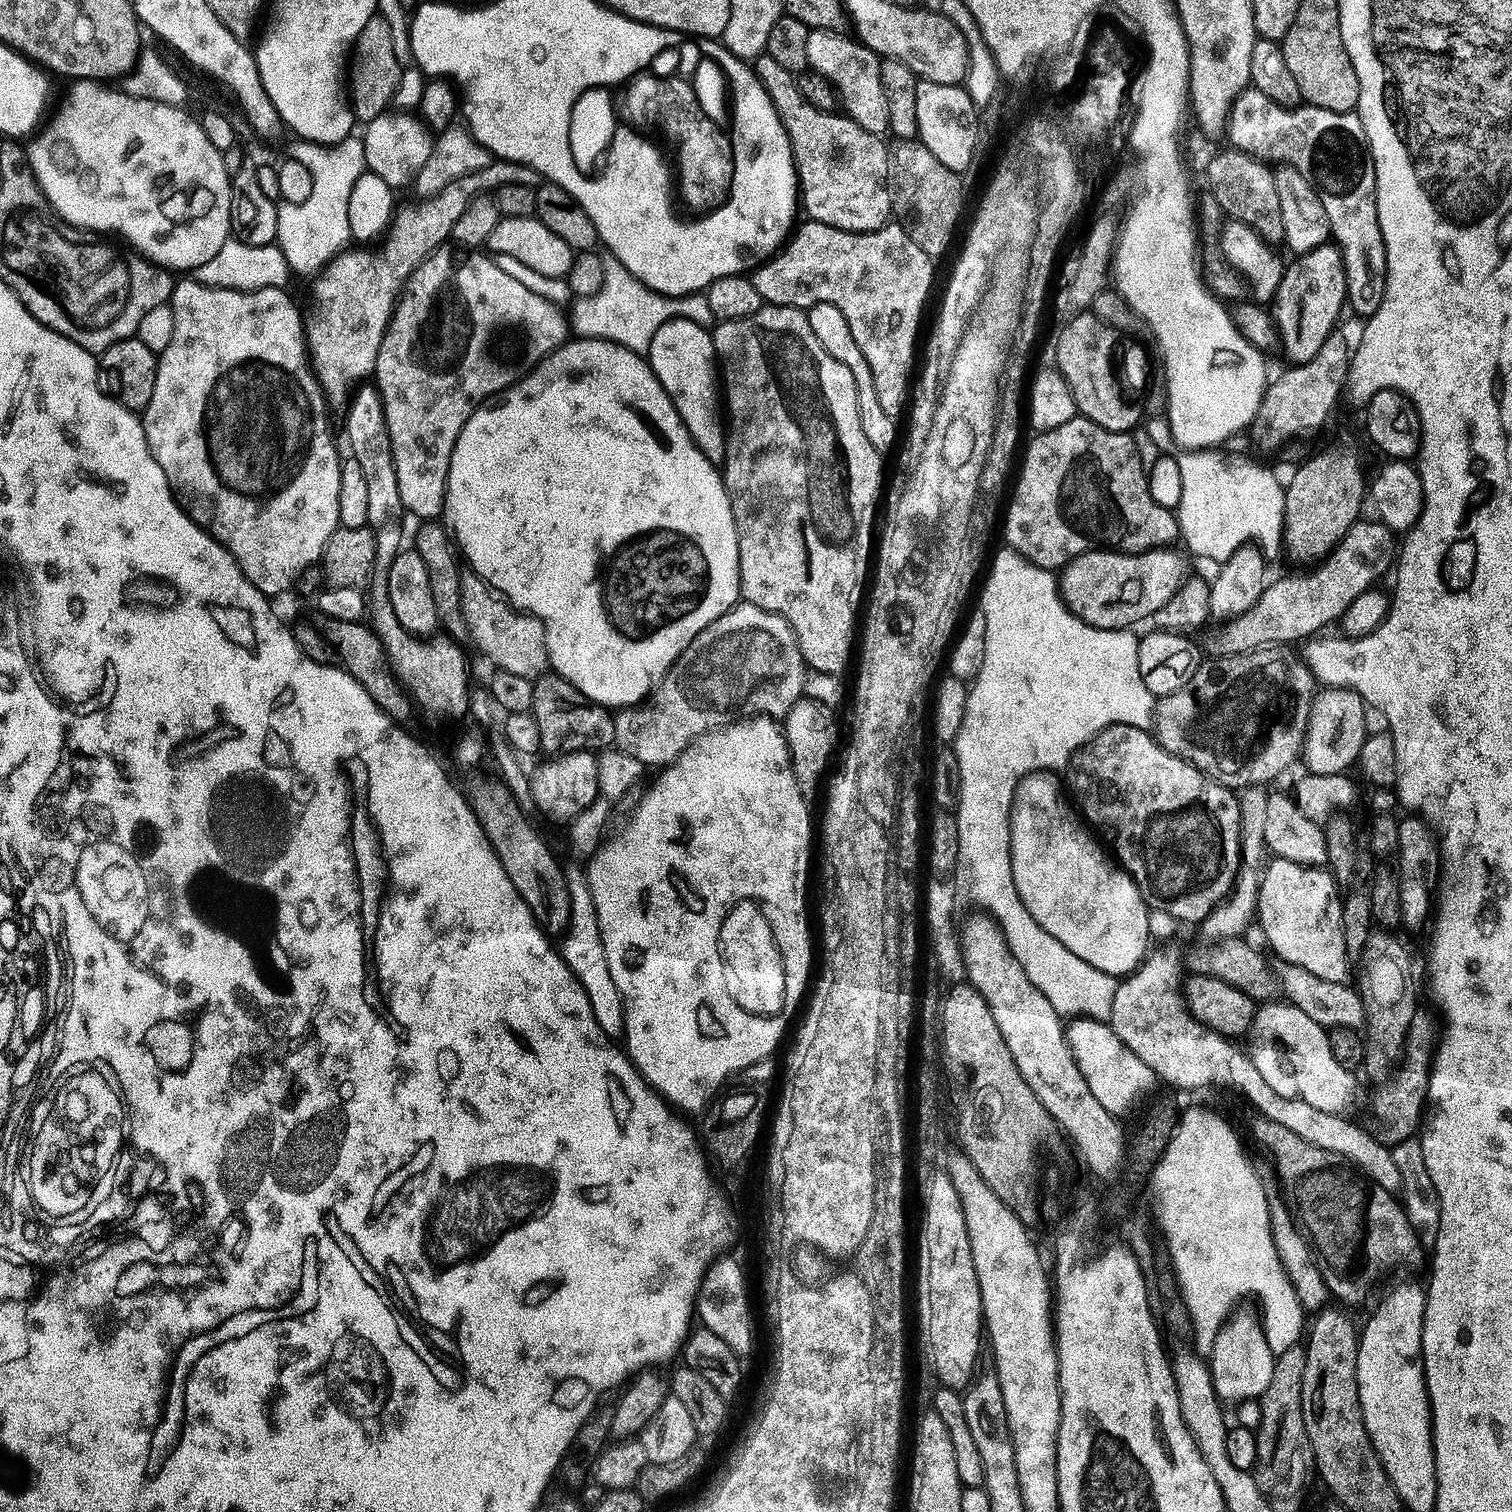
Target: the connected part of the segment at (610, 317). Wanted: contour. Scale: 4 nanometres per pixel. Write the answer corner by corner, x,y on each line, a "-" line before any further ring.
608,258
604,265
606,282
602,284
602,290
585,300
577,299
572,308
570,328
579,339
605,340
632,352
647,354
654,342
654,334
658,334
658,330
662,330
662,326
671,320
689,320
706,329
711,329
717,323
707,295
664,296
634,278
634,274
630,274
620,260

